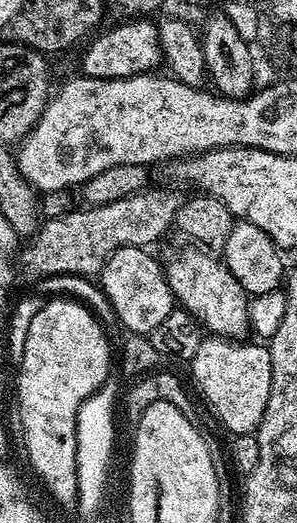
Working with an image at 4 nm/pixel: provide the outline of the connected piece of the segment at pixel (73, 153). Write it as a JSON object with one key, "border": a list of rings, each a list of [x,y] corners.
{"border":[[[139,74],[136,77],[127,78],[88,78],[86,76],[78,76],[69,81],[57,94],[48,101],[46,109],[43,110],[42,118],[26,138],[20,143],[16,153],[16,162],[22,176],[28,183],[35,187],[38,191],[49,192],[55,190],[70,189],[71,186],[81,186],[91,177],[113,168],[117,165],[125,164],[144,164],[146,166],[153,165],[153,162],[161,162],[167,158],[175,158],[177,156],[195,156],[200,153],[206,153],[208,150],[223,149],[231,146],[247,146],[251,149],[259,149],[259,138],[263,138],[263,95],[260,91],[256,91],[253,95],[242,99],[234,100],[225,98],[212,91],[205,92],[206,89],[189,86],[183,82],[179,82],[174,77],[161,76],[162,74]]]}

